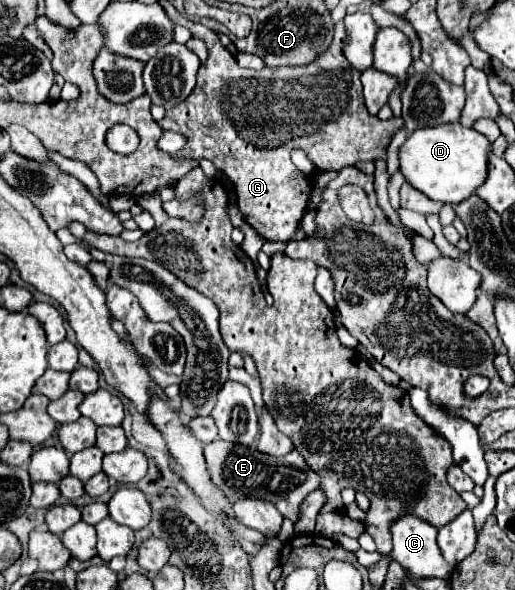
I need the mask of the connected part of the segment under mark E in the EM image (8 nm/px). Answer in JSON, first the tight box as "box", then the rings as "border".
{"box":[205,439,319,521],"border":[[[217,439],[205,445],[205,461],[213,485],[223,491],[229,503],[237,503],[239,499],[247,499],[247,497],[263,499],[277,505],[281,515],[291,521],[297,519],[297,509],[301,505],[301,499],[305,499],[305,495],[309,495],[319,487],[317,475],[309,471],[307,463],[301,459],[297,451],[291,451],[283,457],[273,457],[257,451],[255,447],[245,447]]]}

